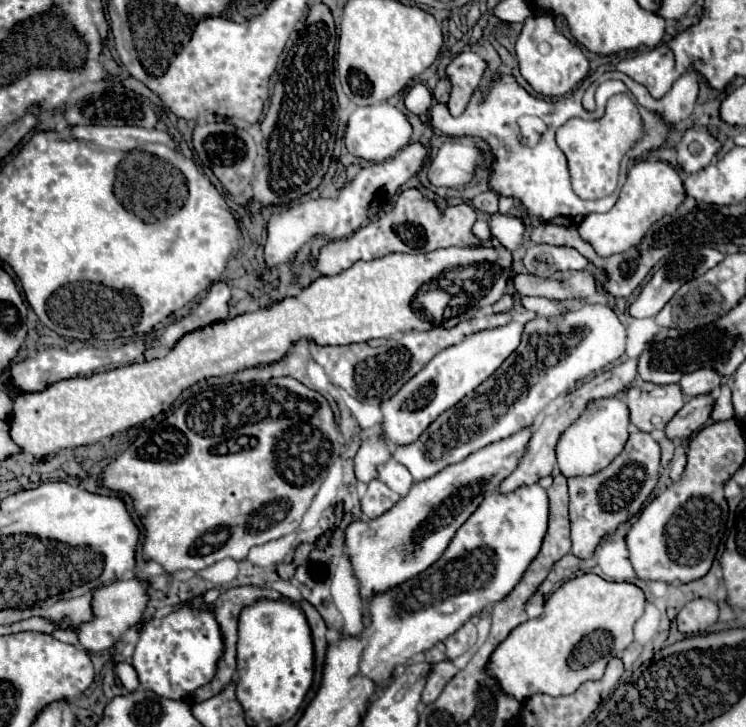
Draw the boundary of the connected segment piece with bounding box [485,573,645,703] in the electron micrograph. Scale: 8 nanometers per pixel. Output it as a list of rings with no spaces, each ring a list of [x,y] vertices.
[[[593,573],[569,579],[547,599],[543,609],[545,615],[517,625],[507,635],[507,639],[495,647],[495,651],[489,657],[489,663],[485,665],[485,673],[495,677],[499,689],[515,697],[519,703],[527,701],[535,693],[547,693],[551,697],[571,695],[573,691],[577,691],[581,683],[603,677],[607,661],[631,645],[633,625],[643,615],[643,609],[645,609],[645,595],[637,585],[611,583]]]

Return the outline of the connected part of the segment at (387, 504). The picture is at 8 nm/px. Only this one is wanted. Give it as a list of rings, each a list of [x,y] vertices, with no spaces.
[[[373,479],[367,485],[365,495],[361,497],[361,509],[367,519],[375,519],[375,517],[381,517],[385,511],[389,511],[397,501],[399,501],[399,495],[395,491],[391,491],[379,479]]]

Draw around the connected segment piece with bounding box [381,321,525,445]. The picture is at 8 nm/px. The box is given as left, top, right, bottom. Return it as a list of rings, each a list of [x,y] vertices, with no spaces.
[[[511,321],[503,327],[485,329],[465,337],[459,345],[451,345],[437,353],[425,367],[419,377],[411,377],[395,397],[381,403],[383,411],[383,437],[393,445],[411,445],[419,439],[419,435],[447,409],[451,409],[457,401],[461,401],[467,393],[471,393],[477,385],[481,385],[487,377],[491,377],[499,365],[519,347],[523,323]]]

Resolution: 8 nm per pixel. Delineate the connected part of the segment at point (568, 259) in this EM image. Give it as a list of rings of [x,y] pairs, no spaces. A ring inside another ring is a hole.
[[[531,245],[523,259],[525,269],[537,277],[549,277],[555,271],[585,271],[589,269],[589,261],[569,247],[553,247],[553,245]]]

